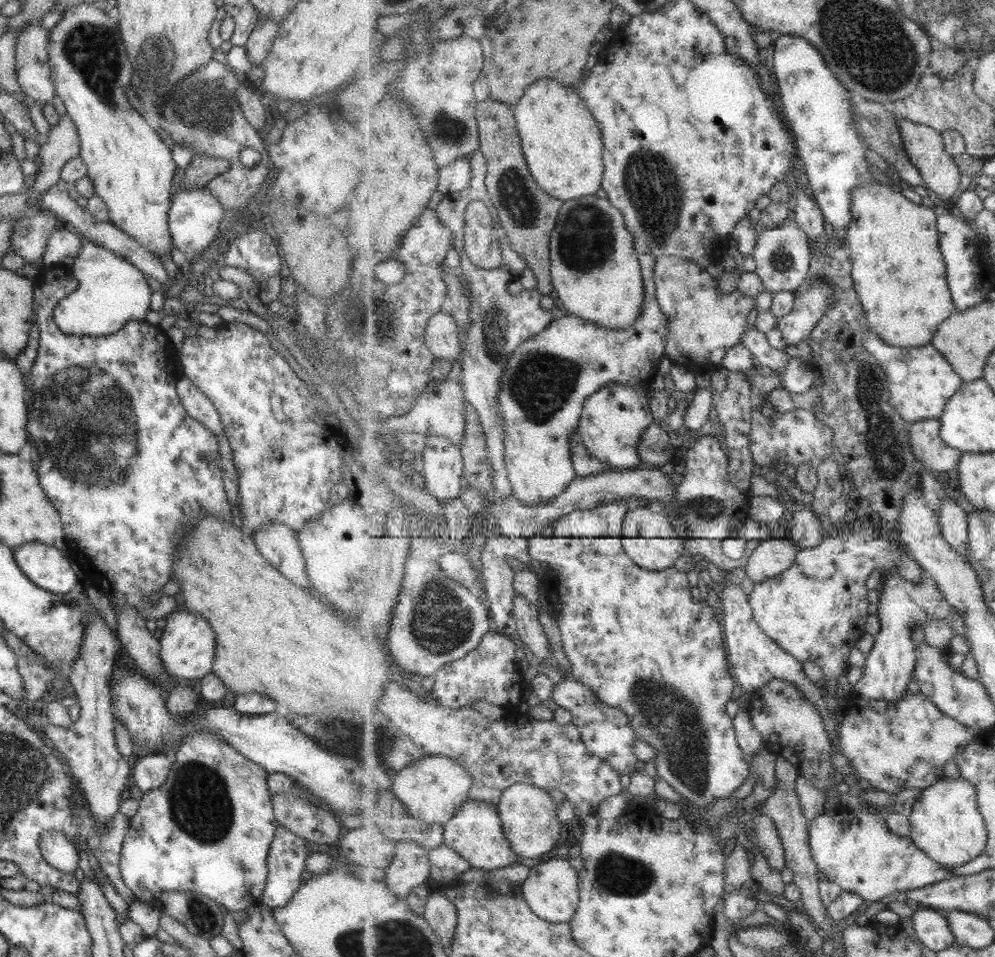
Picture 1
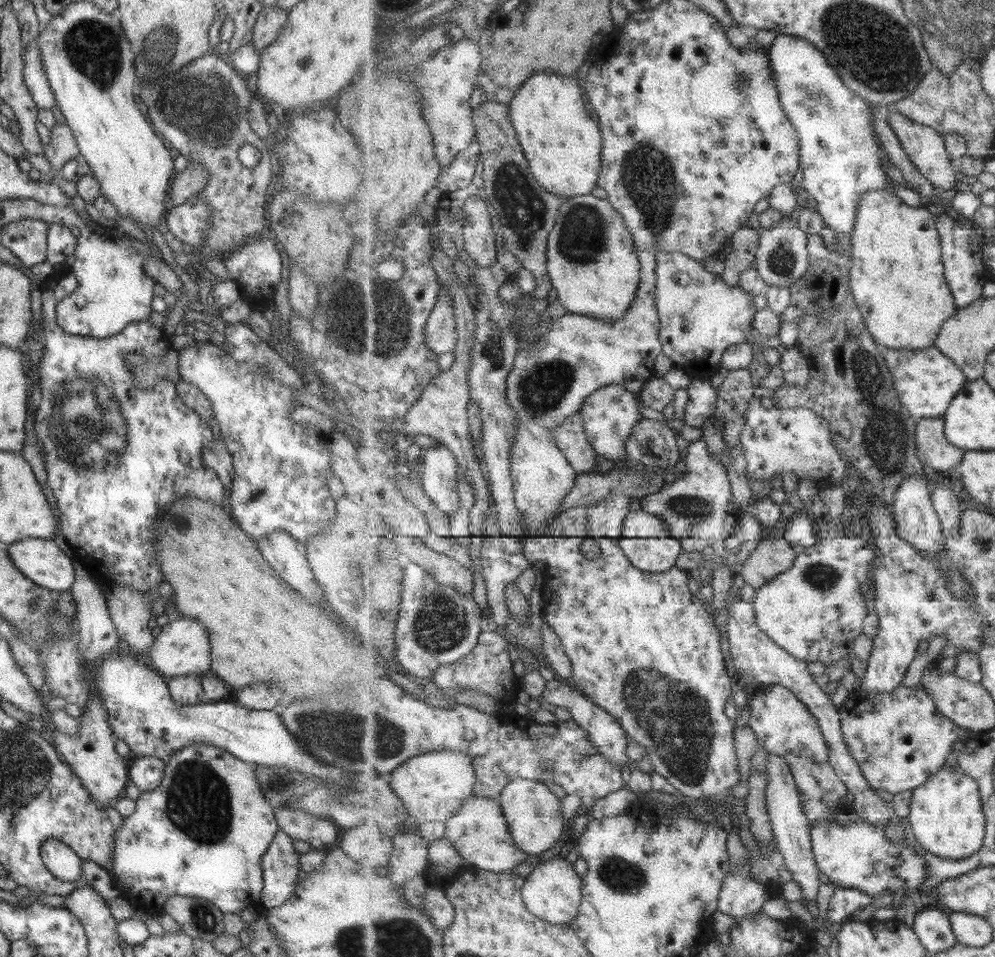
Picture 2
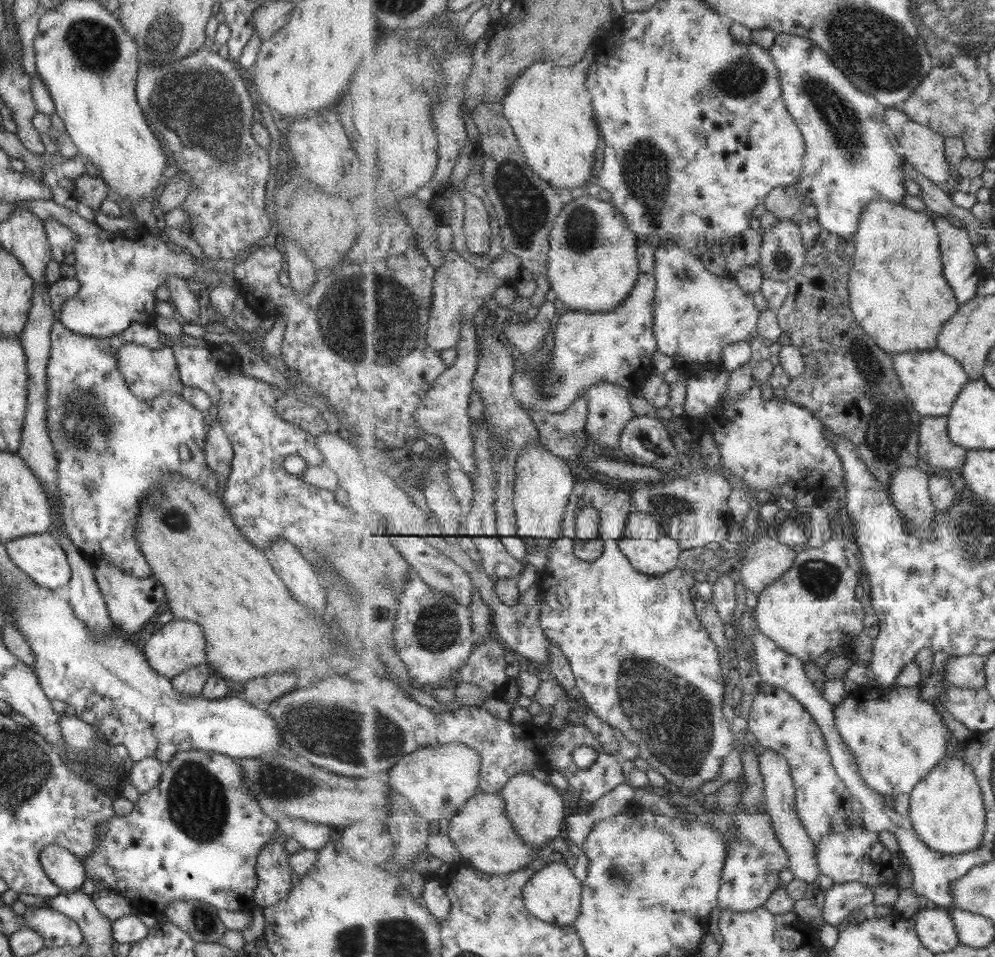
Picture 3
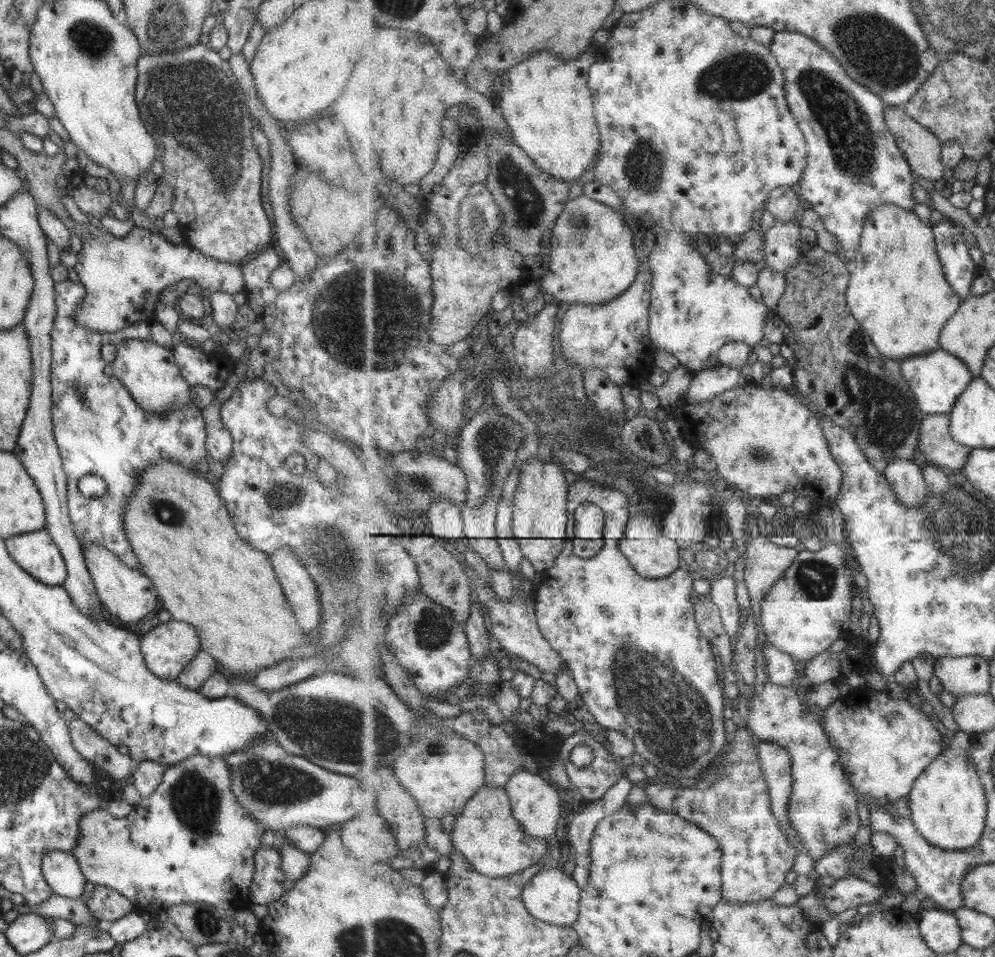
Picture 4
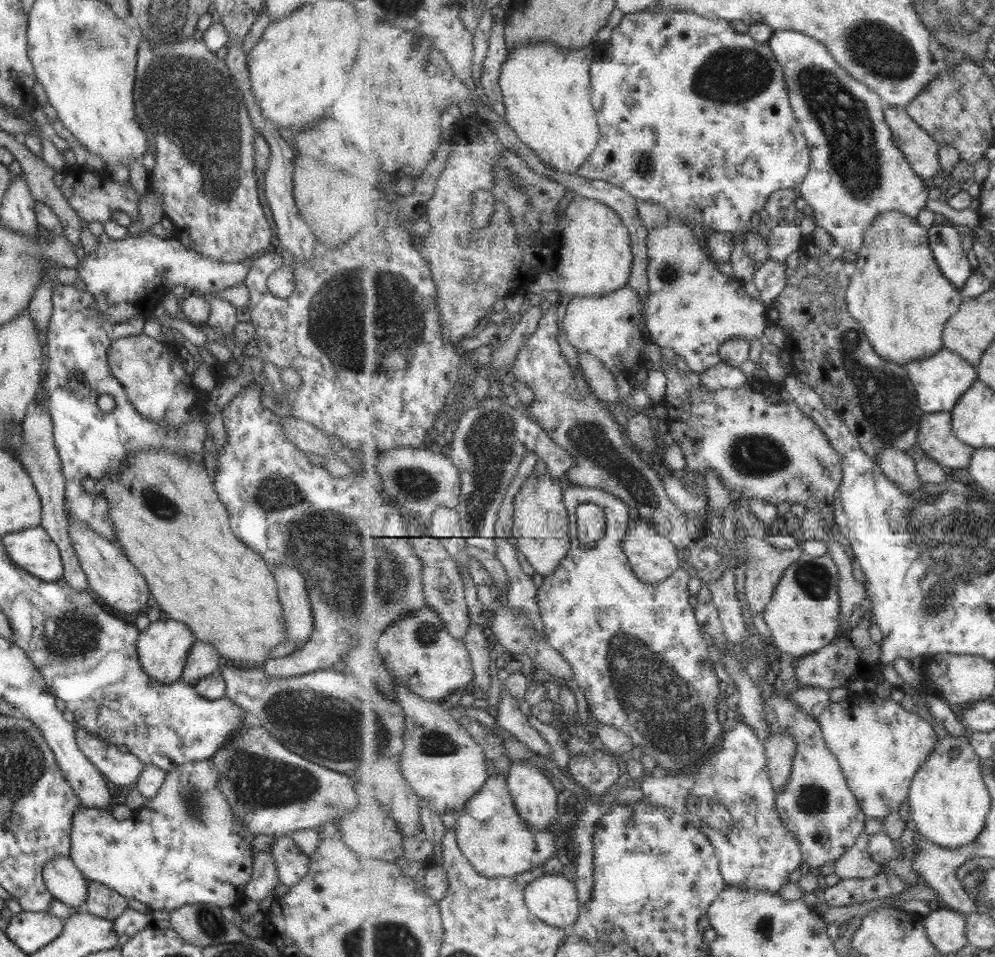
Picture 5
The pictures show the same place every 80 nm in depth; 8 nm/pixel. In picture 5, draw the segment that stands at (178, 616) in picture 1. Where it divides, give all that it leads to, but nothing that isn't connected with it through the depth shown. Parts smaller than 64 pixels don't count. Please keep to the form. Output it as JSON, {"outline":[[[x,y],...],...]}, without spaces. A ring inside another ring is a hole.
{"outline":[[[167,619],[164,622],[156,620],[138,632],[135,650],[140,669],[153,680],[163,685],[171,685],[179,681],[182,675],[183,665],[187,656],[188,646],[195,640],[190,630],[182,622]]]}

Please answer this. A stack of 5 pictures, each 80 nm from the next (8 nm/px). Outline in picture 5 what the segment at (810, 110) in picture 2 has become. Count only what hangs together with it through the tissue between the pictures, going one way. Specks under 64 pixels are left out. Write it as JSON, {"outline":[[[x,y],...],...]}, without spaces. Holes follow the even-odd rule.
{"outline":[[[774,30],[771,40],[768,45],[772,48],[778,61],[782,63],[782,67],[785,70],[786,86],[790,94],[790,101],[795,116],[802,126],[803,132],[806,135],[808,145],[810,146],[810,155],[812,163],[810,166],[810,172],[806,176],[806,179],[797,188],[799,196],[801,196],[808,205],[812,208],[814,213],[815,224],[821,226],[827,231],[833,238],[833,244],[836,250],[841,250],[845,253],[853,252],[858,254],[864,245],[867,230],[874,224],[878,216],[891,212],[892,210],[898,210],[903,214],[916,219],[921,210],[926,208],[927,199],[931,198],[934,194],[931,189],[931,183],[922,179],[915,171],[911,163],[906,159],[906,154],[899,150],[898,145],[894,141],[894,133],[887,124],[886,115],[884,114],[886,103],[881,96],[870,90],[865,83],[859,82],[854,76],[851,76],[845,68],[843,68],[836,60],[831,51],[822,43],[819,39],[813,38],[811,35],[803,34],[799,31],[791,30]]]}

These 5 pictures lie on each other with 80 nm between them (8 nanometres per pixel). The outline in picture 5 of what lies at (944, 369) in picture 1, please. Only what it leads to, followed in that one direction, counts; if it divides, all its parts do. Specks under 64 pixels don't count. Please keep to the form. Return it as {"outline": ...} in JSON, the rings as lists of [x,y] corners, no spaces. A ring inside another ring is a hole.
{"outline":[[[945,348],[929,358],[910,362],[905,367],[914,383],[919,404],[926,413],[951,413],[960,398],[979,379],[977,368],[962,355]]]}

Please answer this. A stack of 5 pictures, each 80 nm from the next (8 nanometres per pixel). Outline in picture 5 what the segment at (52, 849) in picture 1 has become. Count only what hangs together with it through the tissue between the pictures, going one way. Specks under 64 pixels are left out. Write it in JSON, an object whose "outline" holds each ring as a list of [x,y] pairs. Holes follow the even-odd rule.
{"outline":[[[58,856],[42,868],[42,881],[47,892],[69,909],[81,910],[86,899],[87,880],[68,856]]]}

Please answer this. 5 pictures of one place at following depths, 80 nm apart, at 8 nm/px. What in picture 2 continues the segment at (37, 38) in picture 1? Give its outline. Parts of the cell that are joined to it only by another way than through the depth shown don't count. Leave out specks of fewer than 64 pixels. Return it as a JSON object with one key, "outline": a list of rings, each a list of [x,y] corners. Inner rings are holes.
{"outline":[[[36,38],[29,41],[27,52],[22,52],[21,58],[23,63],[23,84],[25,84],[34,105],[37,109],[52,110],[54,97],[43,72]]]}

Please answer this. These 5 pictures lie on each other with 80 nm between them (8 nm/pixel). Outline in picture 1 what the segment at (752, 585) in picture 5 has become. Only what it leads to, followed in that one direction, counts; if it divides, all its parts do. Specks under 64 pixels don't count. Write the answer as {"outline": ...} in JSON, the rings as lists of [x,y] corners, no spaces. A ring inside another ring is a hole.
{"outline":[[[788,538],[767,539],[753,551],[749,562],[742,573],[754,584],[786,573],[794,566],[799,547]]]}

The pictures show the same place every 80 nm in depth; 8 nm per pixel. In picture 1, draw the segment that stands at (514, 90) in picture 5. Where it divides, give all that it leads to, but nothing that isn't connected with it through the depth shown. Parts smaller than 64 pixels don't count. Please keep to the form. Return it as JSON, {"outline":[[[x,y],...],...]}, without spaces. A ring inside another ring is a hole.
{"outline":[[[541,79],[527,90],[523,102],[519,102],[512,109],[528,167],[537,184],[547,194],[565,202],[574,198],[589,197],[599,192],[606,172],[606,163],[602,155],[605,148],[602,130],[590,107],[573,88],[567,88],[555,79]]]}

